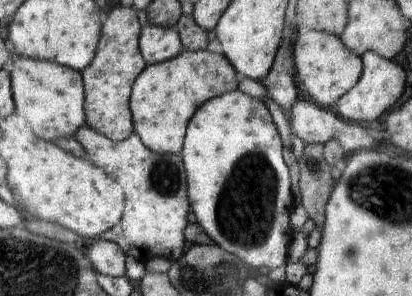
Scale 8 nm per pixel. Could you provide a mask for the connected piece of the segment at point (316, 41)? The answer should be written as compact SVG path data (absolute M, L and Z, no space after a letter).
M299 27L292 47L293 64L296 74L312 100L321 107L328 109L334 106L362 76L363 64L361 57L356 56L344 46L338 35L326 31Z

